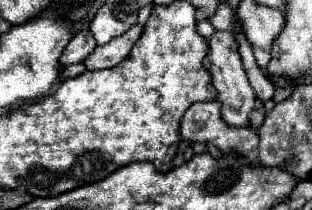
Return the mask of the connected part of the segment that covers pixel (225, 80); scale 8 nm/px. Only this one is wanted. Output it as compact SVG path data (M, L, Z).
M215 30L215 34L207 40L207 44L209 44L209 54L203 60L203 66L209 70L213 86L217 90L217 100L223 104L223 108L221 108L223 120L231 126L247 126L249 114L255 106L255 92L253 92L253 88L247 80L247 74L243 70L243 64L241 64L239 44L225 30Z

